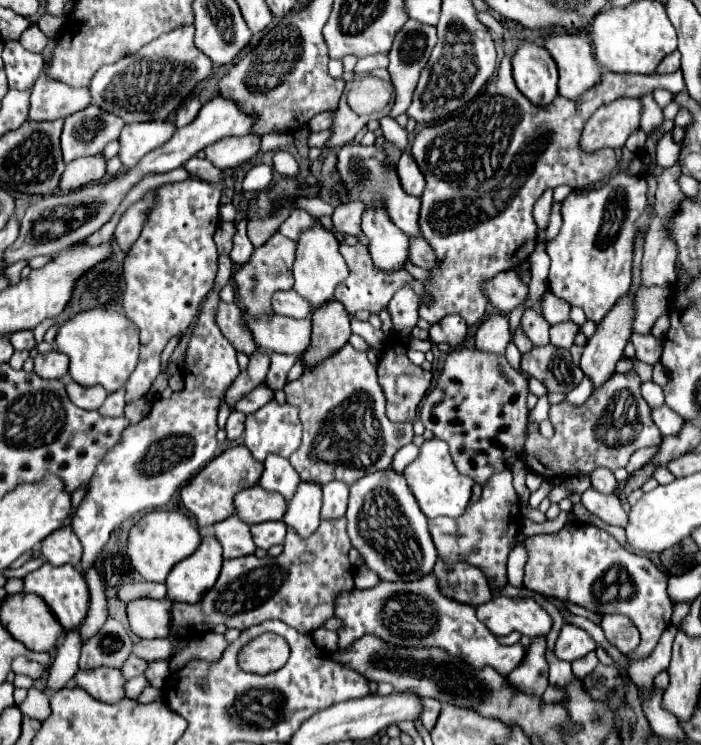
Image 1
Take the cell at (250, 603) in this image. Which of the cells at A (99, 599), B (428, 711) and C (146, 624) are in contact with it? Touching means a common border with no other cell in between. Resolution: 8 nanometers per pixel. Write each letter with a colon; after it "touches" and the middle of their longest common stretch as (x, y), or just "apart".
A: apart
B: apart
C: touches (170, 618)

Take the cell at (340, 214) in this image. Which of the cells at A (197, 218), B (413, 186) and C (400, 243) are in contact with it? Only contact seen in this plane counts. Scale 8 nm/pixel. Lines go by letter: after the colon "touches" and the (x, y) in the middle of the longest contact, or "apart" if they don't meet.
A: apart
B: apart
C: touches (360, 220)

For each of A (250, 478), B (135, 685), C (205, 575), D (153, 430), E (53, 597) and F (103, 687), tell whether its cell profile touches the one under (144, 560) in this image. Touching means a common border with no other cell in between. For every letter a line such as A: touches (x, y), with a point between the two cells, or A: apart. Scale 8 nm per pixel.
A: touches (195, 524)
B: apart
C: touches (184, 559)
D: touches (154, 509)
E: apart
F: apart

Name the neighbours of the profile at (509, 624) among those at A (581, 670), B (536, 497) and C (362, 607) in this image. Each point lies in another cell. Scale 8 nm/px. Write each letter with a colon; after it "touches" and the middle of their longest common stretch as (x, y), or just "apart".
A: apart
B: apart
C: touches (484, 623)

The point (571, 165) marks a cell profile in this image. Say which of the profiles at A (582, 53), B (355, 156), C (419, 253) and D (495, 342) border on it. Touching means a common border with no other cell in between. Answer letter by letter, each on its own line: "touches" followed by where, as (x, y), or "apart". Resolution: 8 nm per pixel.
A: touches (585, 93)
B: touches (418, 217)
C: touches (432, 250)
D: touches (483, 318)

